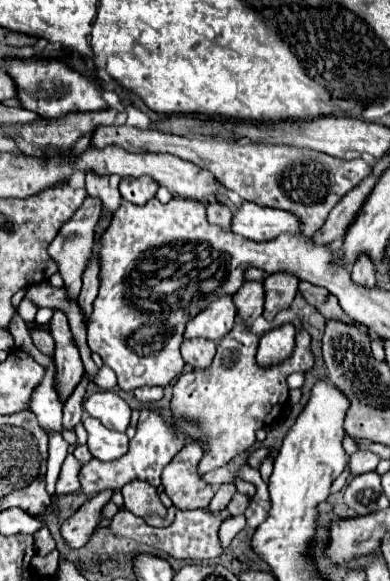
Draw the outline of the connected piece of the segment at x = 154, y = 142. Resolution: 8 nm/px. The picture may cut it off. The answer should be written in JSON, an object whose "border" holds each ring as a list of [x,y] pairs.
{"border":[[[101,127],[95,129],[91,145],[119,145],[131,153],[171,153],[213,173],[213,177],[241,199],[261,207],[285,209],[299,219],[301,233],[313,237],[323,227],[329,211],[341,197],[369,175],[369,165],[363,159],[343,161],[319,151],[287,147],[287,145],[243,145],[211,137],[177,137],[161,131],[143,131],[137,127]]]}

